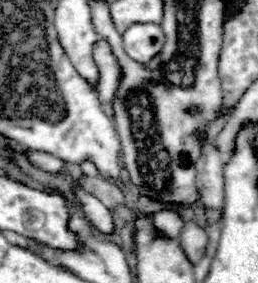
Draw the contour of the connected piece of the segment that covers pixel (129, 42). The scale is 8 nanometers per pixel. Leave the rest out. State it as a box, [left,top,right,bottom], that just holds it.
[123,23,165,63]

